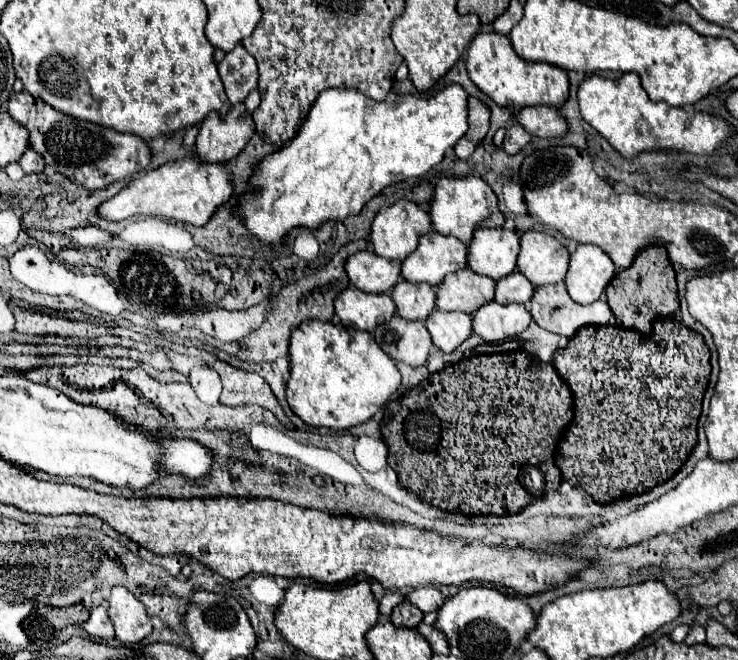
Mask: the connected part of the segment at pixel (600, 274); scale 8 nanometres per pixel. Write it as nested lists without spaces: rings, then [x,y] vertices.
[[[579,244],[571,254],[571,264],[565,276],[567,292],[579,304],[599,300],[615,274],[615,266],[599,246]]]

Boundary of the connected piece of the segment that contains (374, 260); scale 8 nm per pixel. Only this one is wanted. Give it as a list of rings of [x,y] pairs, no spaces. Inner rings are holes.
[[[369,250],[349,256],[345,262],[345,270],[351,284],[373,294],[389,292],[403,278],[399,260],[385,260]]]

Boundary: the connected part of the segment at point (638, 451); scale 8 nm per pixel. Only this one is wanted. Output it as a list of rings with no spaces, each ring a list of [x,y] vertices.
[[[663,318],[657,320],[657,324],[653,326],[653,334],[645,336],[637,330],[627,330],[621,326],[583,326],[567,344],[567,348],[557,350],[553,356],[553,366],[557,368],[557,372],[561,374],[561,378],[569,384],[571,392],[573,392],[573,400],[575,400],[575,408],[573,408],[573,422],[569,424],[569,428],[565,430],[563,440],[557,446],[557,456],[555,462],[563,474],[563,480],[567,480],[569,484],[583,488],[587,494],[593,496],[595,502],[599,504],[609,504],[627,496],[635,496],[635,494],[643,494],[663,482],[667,482],[669,478],[673,478],[683,464],[687,462],[689,454],[693,452],[695,444],[697,444],[697,420],[701,416],[701,402],[703,402],[703,394],[707,390],[709,384],[709,374],[711,374],[711,364],[709,364],[709,348],[703,340],[703,336],[691,328],[687,328],[683,322],[679,322],[677,318]]]

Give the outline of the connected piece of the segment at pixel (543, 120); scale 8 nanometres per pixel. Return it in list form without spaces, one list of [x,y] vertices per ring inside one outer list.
[[[551,106],[521,108],[517,114],[513,114],[513,122],[521,124],[531,136],[539,138],[561,136],[567,130],[565,118],[559,114],[559,110]]]

